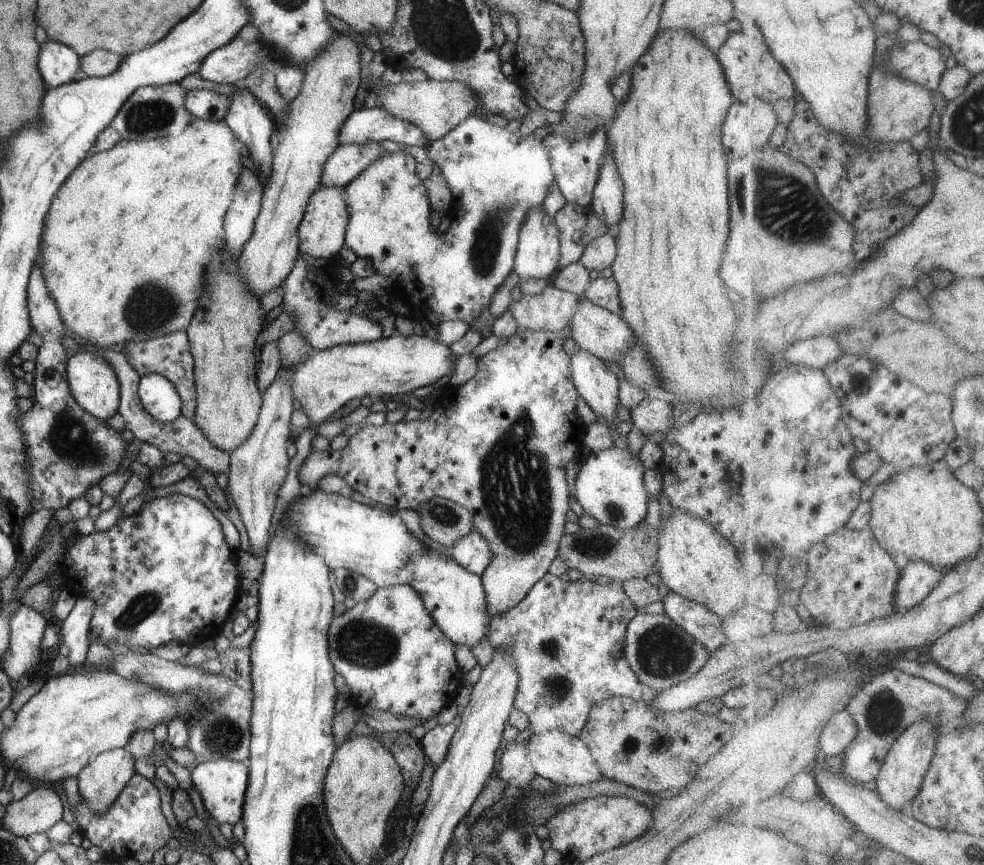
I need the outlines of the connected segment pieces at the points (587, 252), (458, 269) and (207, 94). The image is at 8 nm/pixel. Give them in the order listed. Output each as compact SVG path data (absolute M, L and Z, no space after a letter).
M613 233L595 238L589 242L580 257L579 263L589 271L601 272L614 262L617 255L617 244Z
M469 116L446 136L430 142L426 149L428 162L441 168L453 194L448 231L441 231L430 220L433 208L423 179L416 172L418 164L408 150L400 147L372 161L352 182L343 186L349 216L345 243L358 257L371 260L376 273L404 279L404 284L416 291L416 301L426 300L428 310L441 322L469 324L477 321L482 310L489 307L493 294L513 271L519 230L527 212L543 204L548 187L555 180L554 171L543 139L536 140L534 133L522 139L519 132L509 132L506 127L489 123L480 116Z
M193 89L185 98L185 107L199 119L218 122L222 121L229 111L228 95L207 89Z

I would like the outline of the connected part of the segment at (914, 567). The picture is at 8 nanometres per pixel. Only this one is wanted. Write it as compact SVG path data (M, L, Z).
M925 560L909 561L903 570L901 584L897 594L897 604L900 608L913 609L921 605L935 588L942 584L946 571L935 567Z

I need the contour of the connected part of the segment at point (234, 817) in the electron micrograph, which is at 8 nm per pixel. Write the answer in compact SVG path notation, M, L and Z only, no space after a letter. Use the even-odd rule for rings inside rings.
M225 758L214 759L205 763L199 763L191 772L193 788L202 799L204 808L211 818L222 824L235 825L241 820L244 804L245 790L248 784L249 768L242 761L231 761Z

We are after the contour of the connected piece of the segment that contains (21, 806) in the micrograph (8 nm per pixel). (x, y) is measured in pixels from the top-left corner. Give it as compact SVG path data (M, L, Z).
M36 785L24 798L10 801L6 806L6 813L2 818L2 827L12 831L15 835L27 837L34 832L46 832L52 828L64 814L64 804L53 786Z

